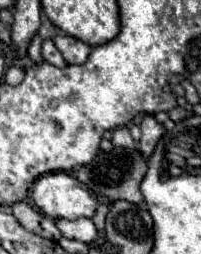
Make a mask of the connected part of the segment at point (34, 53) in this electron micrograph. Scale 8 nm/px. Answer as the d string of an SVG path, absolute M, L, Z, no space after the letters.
M35 35L35 39L31 41L31 47L29 47L29 59L31 59L35 65L43 63L43 57L41 57L41 43L43 43L43 39L39 39L39 35Z

